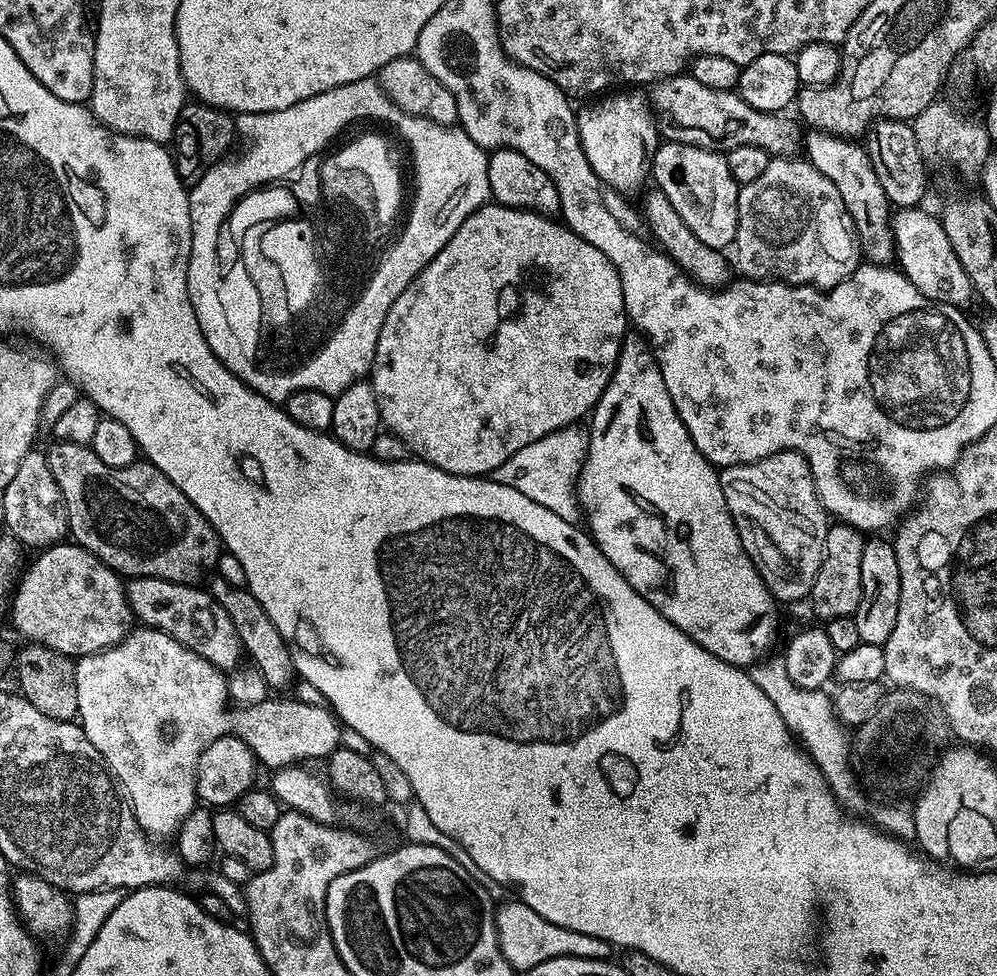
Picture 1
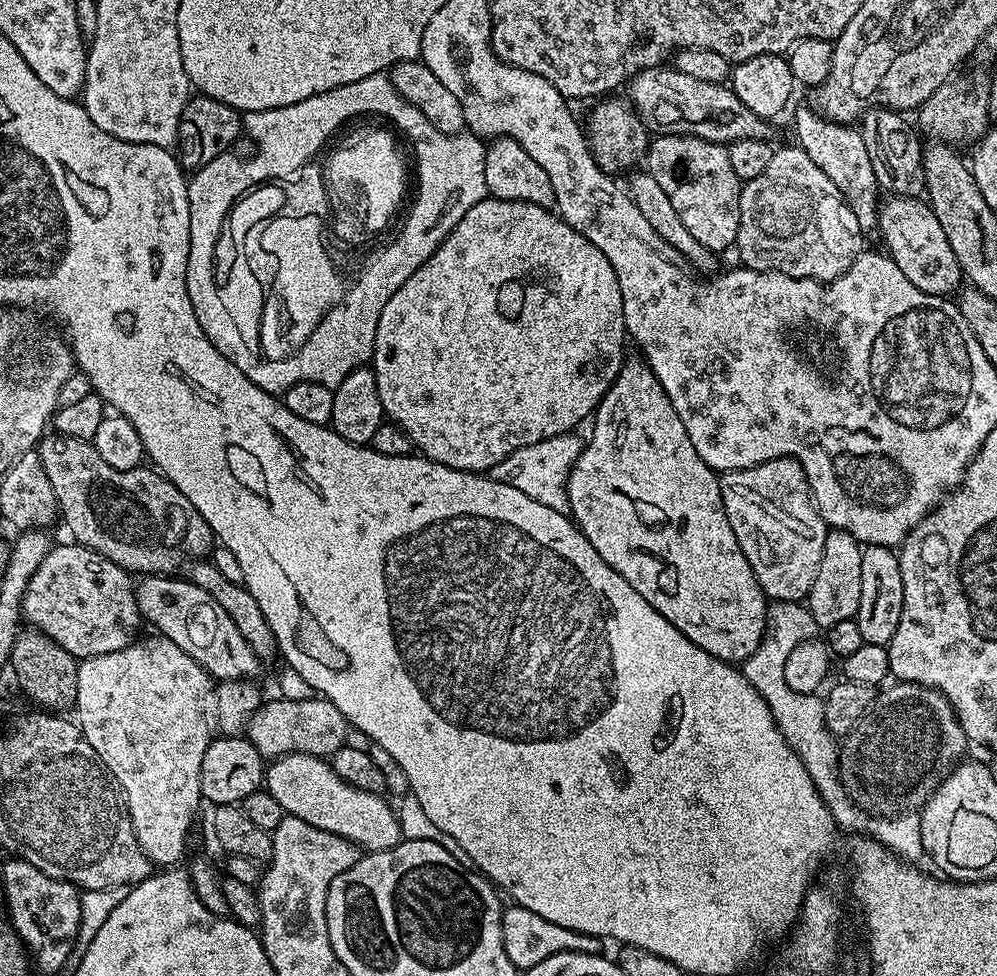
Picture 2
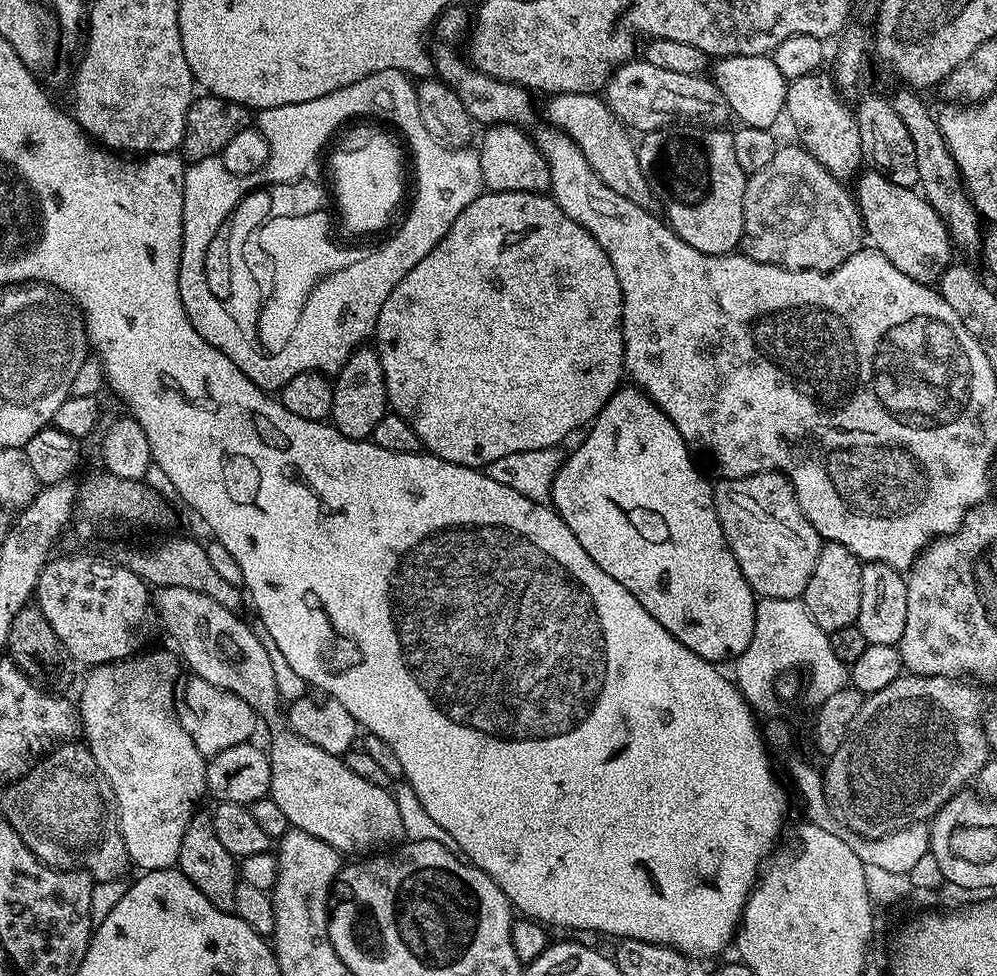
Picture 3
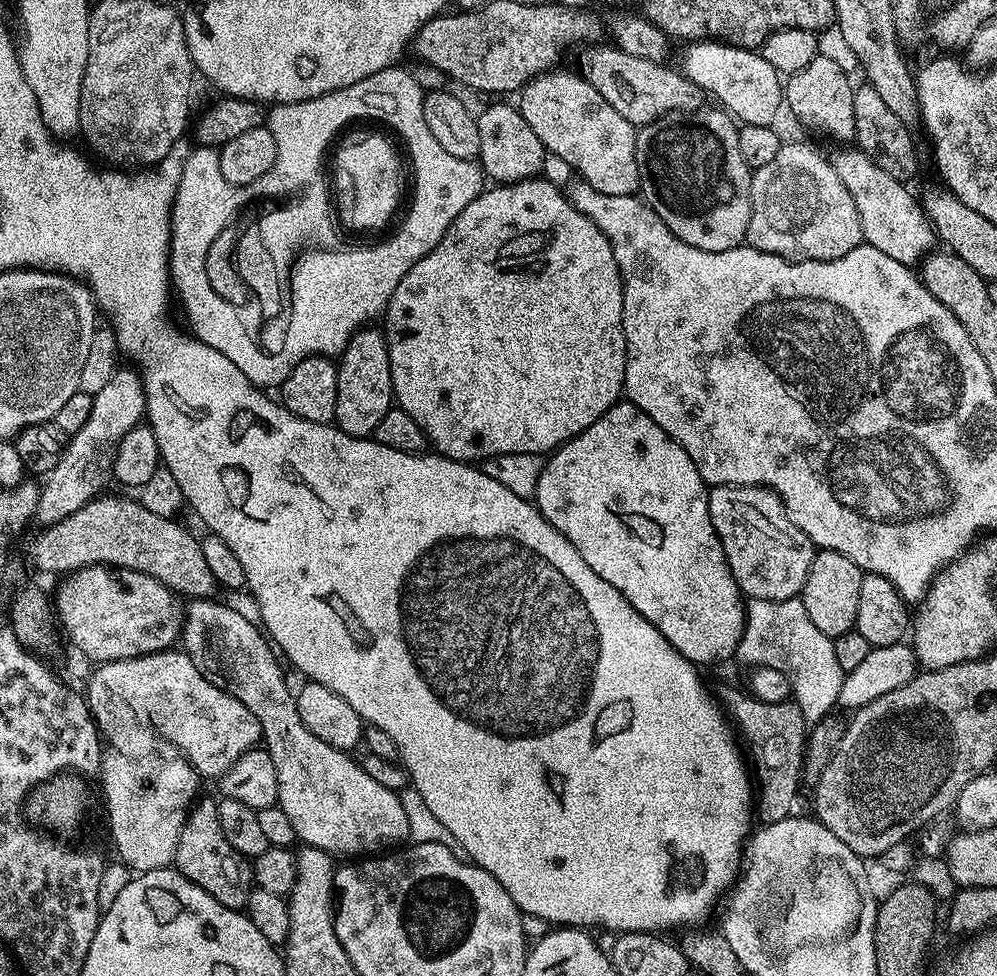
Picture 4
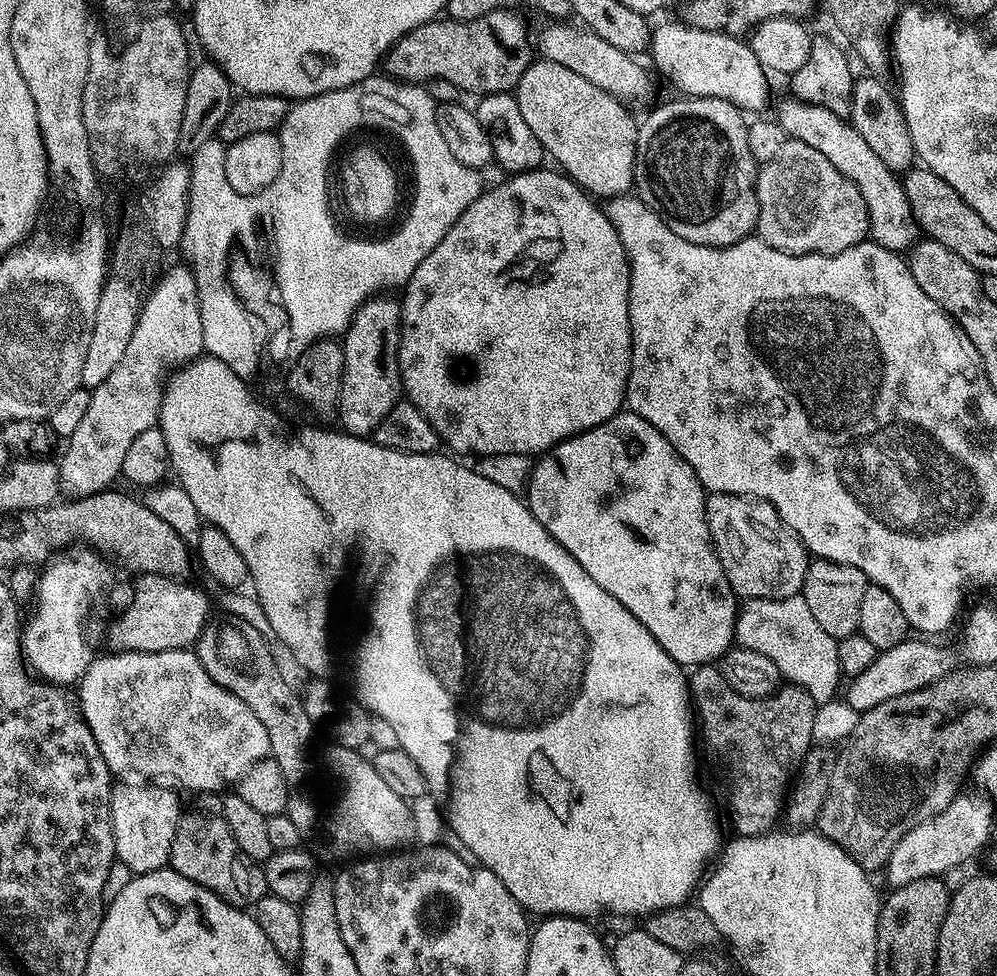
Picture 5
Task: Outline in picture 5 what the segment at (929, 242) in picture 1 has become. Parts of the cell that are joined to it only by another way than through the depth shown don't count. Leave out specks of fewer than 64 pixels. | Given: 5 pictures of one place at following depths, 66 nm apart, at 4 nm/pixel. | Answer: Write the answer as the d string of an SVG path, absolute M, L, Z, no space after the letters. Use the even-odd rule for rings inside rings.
M791 94L785 96L774 112L774 119L780 123L782 130L786 130L789 138L806 142L806 146L814 146L818 154L823 154L842 175L854 182L854 186L858 186L858 194L862 194L866 201L871 243L891 252L907 253L918 239L918 229L906 198L903 179L892 172L886 162L878 159L878 154L874 154L872 147L862 139L862 134L858 134L858 130L854 130L845 117L826 110L826 106L821 104L798 100Z

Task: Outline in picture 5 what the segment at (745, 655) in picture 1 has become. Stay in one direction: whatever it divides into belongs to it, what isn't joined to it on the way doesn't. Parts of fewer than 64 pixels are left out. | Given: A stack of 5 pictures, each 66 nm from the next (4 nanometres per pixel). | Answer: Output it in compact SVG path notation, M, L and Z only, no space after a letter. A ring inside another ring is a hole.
M621 410L606 422L579 432L577 436L570 436L549 448L533 463L526 489L527 506L534 518L542 522L550 538L561 544L572 555L574 562L578 562L578 566L582 566L582 570L586 570L586 574L590 574L590 578L594 578L594 582L598 582L598 586L606 590L606 594L618 598L618 602L622 602L622 606L626 606L626 610L630 610L630 614L634 614L634 618L638 618L638 622L642 622L642 626L650 630L658 646L662 646L662 650L670 654L672 661L681 666L699 666L719 661L733 647L736 635L738 597L726 578L720 555L712 544L712 535L706 522L705 499L704 488L698 482L694 470L690 470L690 466L680 457L678 450L674 450L674 446L670 446L670 442L666 442L666 438L662 438L662 434L658 434L658 430L650 426L650 422L646 422L646 418L638 418L638 414L627 410Z

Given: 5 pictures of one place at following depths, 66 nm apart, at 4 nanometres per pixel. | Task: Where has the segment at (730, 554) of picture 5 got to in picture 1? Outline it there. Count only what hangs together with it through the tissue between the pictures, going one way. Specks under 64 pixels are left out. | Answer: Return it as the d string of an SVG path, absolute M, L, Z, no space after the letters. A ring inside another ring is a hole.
M779 452L762 458L753 464L735 464L720 472L722 494L726 494L726 506L732 511L742 546L752 564L760 572L764 585L772 591L777 601L800 600L811 593L818 566L824 557L824 543L830 517L824 511L816 493L816 483L808 460L800 452Z

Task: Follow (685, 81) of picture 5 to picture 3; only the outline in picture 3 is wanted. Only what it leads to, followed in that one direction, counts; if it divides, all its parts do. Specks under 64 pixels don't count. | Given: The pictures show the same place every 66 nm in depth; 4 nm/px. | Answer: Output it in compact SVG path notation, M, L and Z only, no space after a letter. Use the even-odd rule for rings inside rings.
M771 55L767 56L726 56L715 61L716 73L714 79L718 90L726 98L731 115L740 119L741 125L749 124L759 128L772 128L775 120L782 116L786 108L786 94L789 81L784 79L782 70L773 62Z

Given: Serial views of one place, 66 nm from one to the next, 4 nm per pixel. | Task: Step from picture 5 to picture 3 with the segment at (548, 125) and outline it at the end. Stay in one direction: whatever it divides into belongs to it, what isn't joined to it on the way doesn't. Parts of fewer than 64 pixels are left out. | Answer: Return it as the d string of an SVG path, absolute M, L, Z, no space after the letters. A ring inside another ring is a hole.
M562 92L555 93L549 100L551 100L546 106L547 120L553 127L557 127L560 131L567 133L572 141L582 150L583 156L590 166L594 169L595 173L616 194L620 194L624 198L630 199L630 202L634 202L635 205L642 206L649 209L651 203L655 203L656 195L652 189L652 185L649 183L645 175L642 174L641 163L638 162L636 156L636 144L634 140L631 140L631 133L625 128L625 125L621 124L617 117L607 106L607 103L595 93L586 92Z

